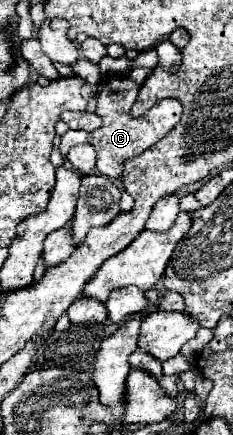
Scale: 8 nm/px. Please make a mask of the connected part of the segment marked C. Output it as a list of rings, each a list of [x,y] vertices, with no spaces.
[[[118,73],[114,75],[104,75],[100,85],[98,85],[98,107],[96,107],[96,115],[102,117],[102,127],[90,133],[90,145],[96,147],[96,169],[110,177],[110,179],[118,179],[122,175],[124,163],[136,155],[140,155],[142,151],[146,151],[148,147],[152,147],[156,141],[160,141],[162,133],[160,133],[160,119],[150,119],[152,113],[146,113],[142,117],[132,117],[130,109],[136,101],[140,85],[134,83],[128,77],[122,77]]]

